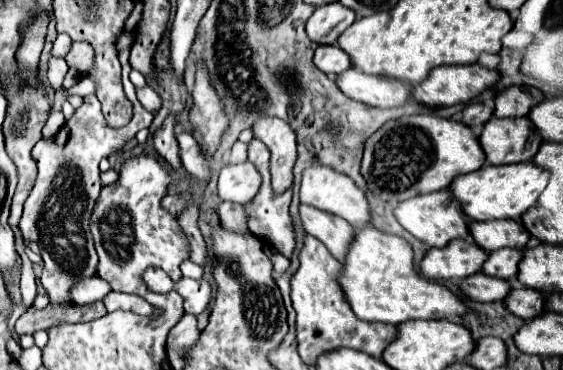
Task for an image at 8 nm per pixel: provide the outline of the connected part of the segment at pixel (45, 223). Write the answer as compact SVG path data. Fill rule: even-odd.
M134 31L122 33L116 43L116 49L120 55L124 92L134 105L132 121L124 129L108 127L108 123L102 115L102 109L100 109L100 101L96 99L96 95L90 95L90 97L84 97L84 105L76 111L76 115L72 119L68 119L62 125L62 129L58 131L56 137L40 139L34 147L34 159L38 161L38 179L36 179L36 185L34 185L30 197L24 203L20 229L26 239L38 241L38 245L42 249L44 273L42 273L40 283L46 289L50 303L54 303L54 305L72 303L72 297L70 297L72 285L84 277L94 277L96 263L98 263L98 255L94 251L90 231L62 231L62 165L98 165L102 157L110 157L110 153L120 151L140 129L150 127L150 123L154 119L154 115L140 105L140 101L136 97L136 89L134 89L132 81L128 79L128 75L130 75L128 55L130 55L134 35L136 35ZM64 129L70 129L66 145L64 145Z

